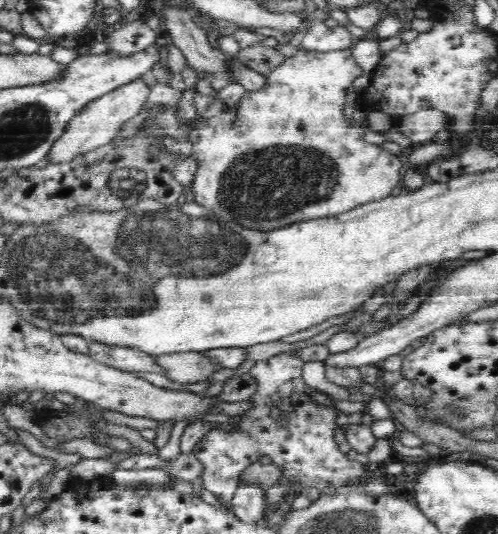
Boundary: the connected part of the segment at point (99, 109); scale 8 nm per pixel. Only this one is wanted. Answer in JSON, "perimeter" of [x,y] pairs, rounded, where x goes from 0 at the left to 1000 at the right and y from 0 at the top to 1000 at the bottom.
{"perimeter":[[[281,146],[275,152],[259,154],[239,165],[185,187],[165,208],[145,221],[135,232],[135,240],[110,260],[94,287],[94,307],[114,311],[114,307],[135,307],[151,300],[159,290],[183,285],[193,277],[215,270],[229,260],[243,240],[251,236],[251,228],[259,228],[275,217],[283,206],[283,199],[291,191],[301,169]]]}

